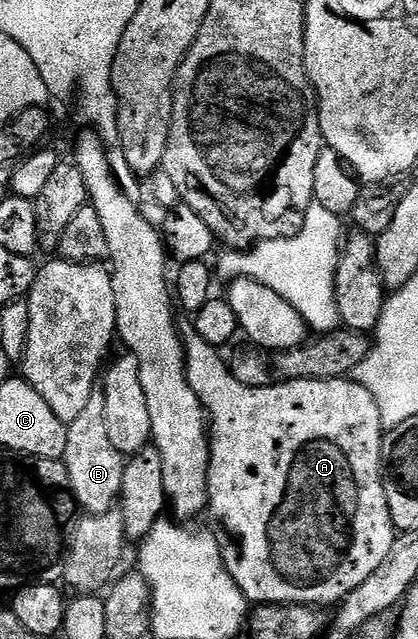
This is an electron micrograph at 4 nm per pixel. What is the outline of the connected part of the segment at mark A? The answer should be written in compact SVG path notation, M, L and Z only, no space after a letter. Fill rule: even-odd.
M194 334L185 340L187 381L193 386L193 394L203 403L203 411L209 421L209 447L211 457L207 470L207 498L209 513L219 523L217 532L220 554L233 582L242 590L248 601L264 604L311 604L316 606L336 605L342 602L357 586L361 586L392 548L397 535L393 518L389 514L389 502L385 498L383 485L383 463L381 446L385 431L381 414L373 394L365 390L356 380L340 378L332 380L286 380L272 382L266 388L254 388L237 382L231 373L228 361L219 360L220 349L213 347L205 338Z

